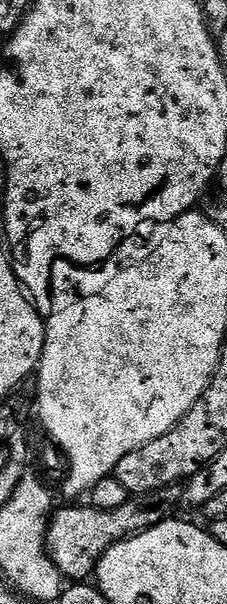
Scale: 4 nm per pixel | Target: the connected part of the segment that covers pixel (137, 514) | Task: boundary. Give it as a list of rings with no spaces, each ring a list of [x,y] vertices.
[[[173,486],[145,496],[132,496],[118,510],[98,510],[91,506],[85,508],[60,508],[53,511],[48,522],[46,547],[48,557],[58,566],[60,575],[72,582],[84,582],[95,573],[100,559],[118,542],[129,540],[139,532],[150,530],[164,520],[173,519],[172,512],[181,507],[184,488]]]

